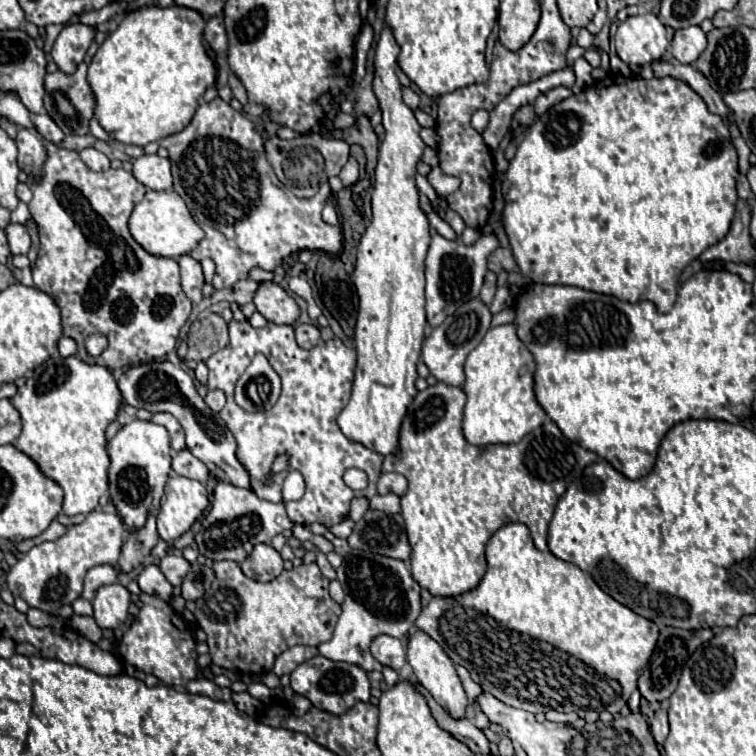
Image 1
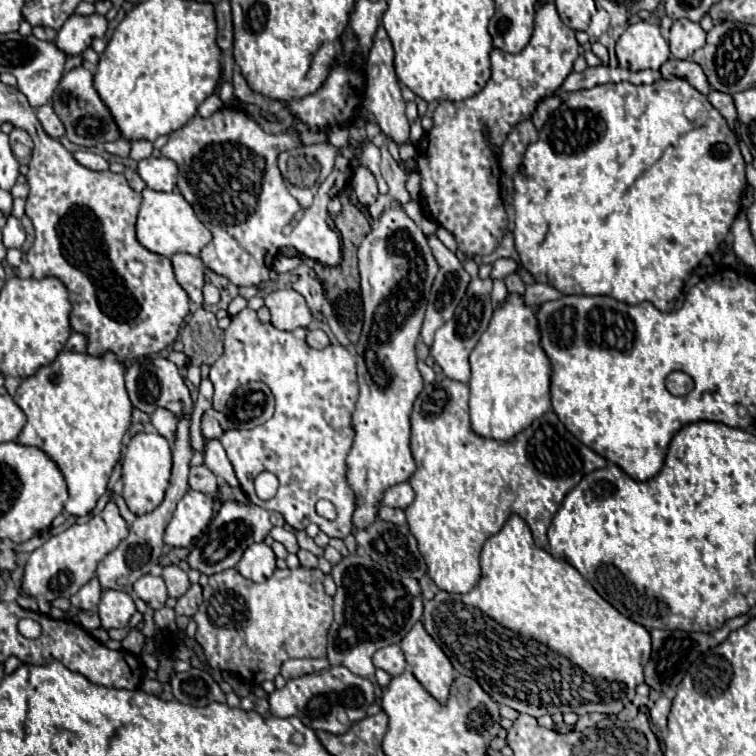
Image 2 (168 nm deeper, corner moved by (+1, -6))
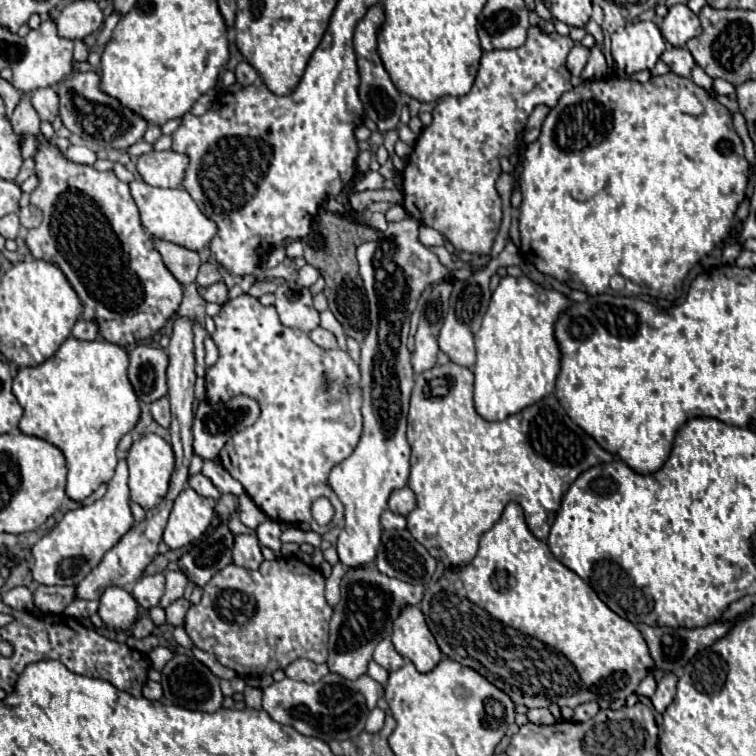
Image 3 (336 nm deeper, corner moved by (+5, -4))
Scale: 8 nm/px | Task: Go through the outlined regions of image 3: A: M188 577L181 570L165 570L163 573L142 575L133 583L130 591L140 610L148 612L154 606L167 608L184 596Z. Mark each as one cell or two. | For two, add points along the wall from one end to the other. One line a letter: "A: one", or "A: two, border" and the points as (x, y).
A: two, border (163, 572), (164, 591), (159, 599), (159, 604)

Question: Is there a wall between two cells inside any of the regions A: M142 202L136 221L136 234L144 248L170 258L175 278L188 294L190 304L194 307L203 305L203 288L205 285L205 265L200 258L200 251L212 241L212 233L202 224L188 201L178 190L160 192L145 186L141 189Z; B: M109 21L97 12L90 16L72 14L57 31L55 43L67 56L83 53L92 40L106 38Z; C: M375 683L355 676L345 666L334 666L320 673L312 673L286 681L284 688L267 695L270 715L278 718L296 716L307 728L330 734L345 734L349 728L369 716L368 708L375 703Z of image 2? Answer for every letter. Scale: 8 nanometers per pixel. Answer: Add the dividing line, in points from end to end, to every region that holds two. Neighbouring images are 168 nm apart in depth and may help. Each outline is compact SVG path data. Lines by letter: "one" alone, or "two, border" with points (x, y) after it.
A: two, border (199, 255), (177, 252), (169, 257)
B: one
C: one

